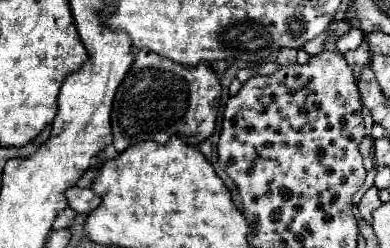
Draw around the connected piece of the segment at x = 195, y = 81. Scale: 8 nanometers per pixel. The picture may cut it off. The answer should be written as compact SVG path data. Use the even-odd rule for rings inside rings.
M142 49L114 97L112 145L116 151L124 151L126 147L146 139L166 143L172 135L180 135L184 143L196 147L214 133L220 93L220 81L208 65L184 67L148 49Z

